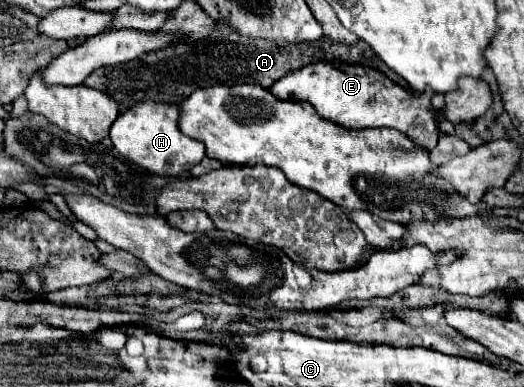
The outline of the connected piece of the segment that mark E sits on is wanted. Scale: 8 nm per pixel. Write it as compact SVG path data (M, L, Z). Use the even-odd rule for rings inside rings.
M312 63L302 67L300 71L278 79L270 93L276 99L290 99L290 101L308 101L324 119L330 119L338 125L350 129L364 129L364 127L392 127L400 133L408 135L416 145L432 151L438 143L438 123L436 111L432 107L432 89L426 89L420 95L406 91L404 87L396 85L384 73L350 63Z

